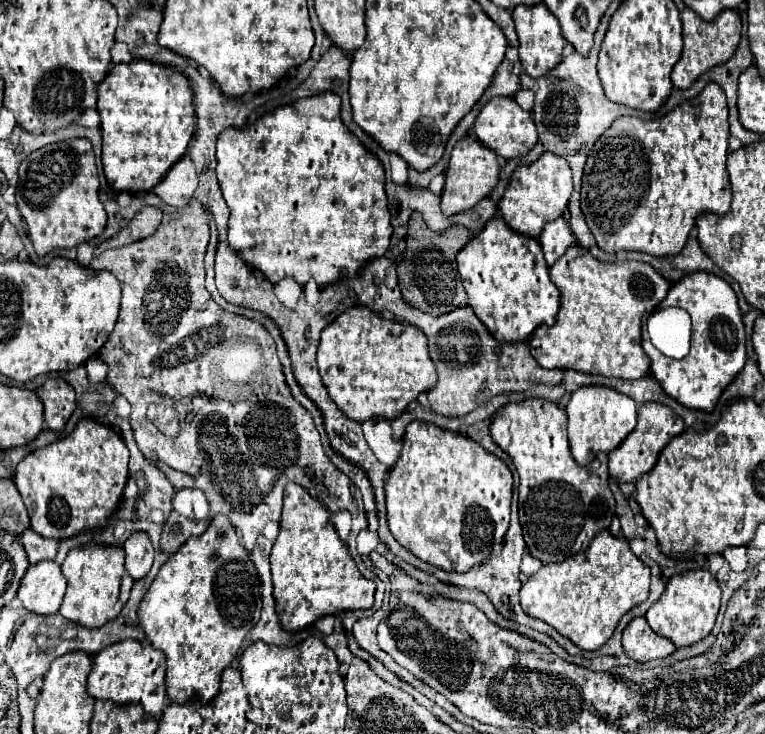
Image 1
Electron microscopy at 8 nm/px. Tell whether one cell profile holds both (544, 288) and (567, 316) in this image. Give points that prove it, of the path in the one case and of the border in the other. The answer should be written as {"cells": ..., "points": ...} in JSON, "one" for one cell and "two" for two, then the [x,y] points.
{"cells":"two","points":[[527,342],[536,327],[540,325],[552,326],[556,322],[556,315],[560,308],[561,293],[550,279],[549,266]]}

